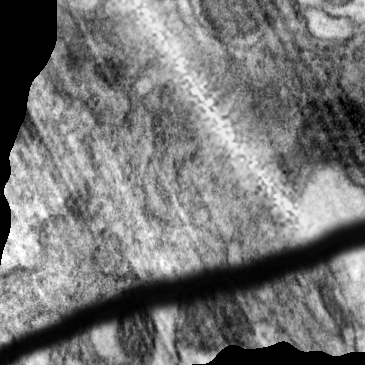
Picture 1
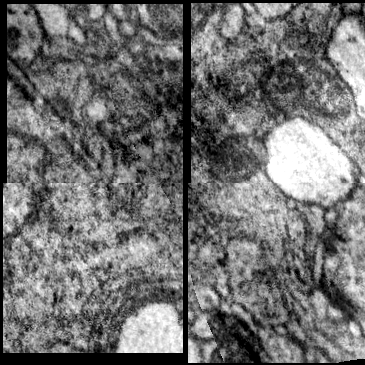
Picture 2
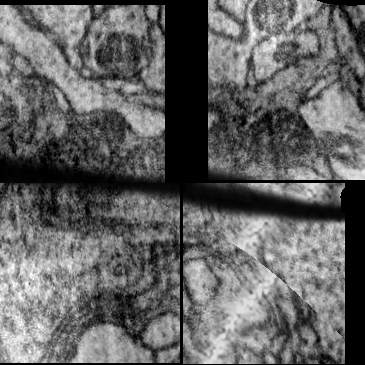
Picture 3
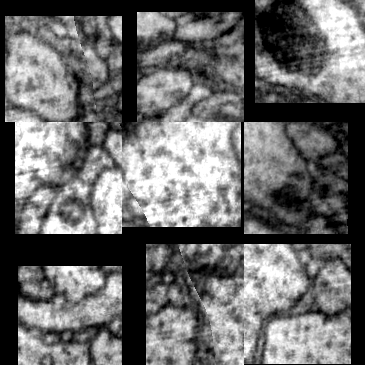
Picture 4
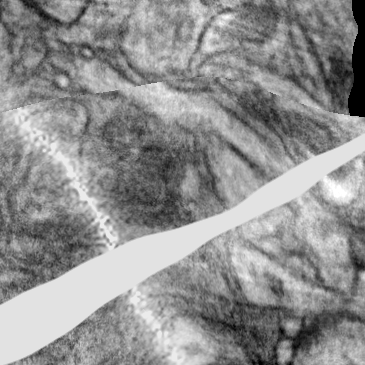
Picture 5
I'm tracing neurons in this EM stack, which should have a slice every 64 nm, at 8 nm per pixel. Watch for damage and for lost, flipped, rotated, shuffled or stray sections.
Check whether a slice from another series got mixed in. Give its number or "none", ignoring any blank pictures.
4

